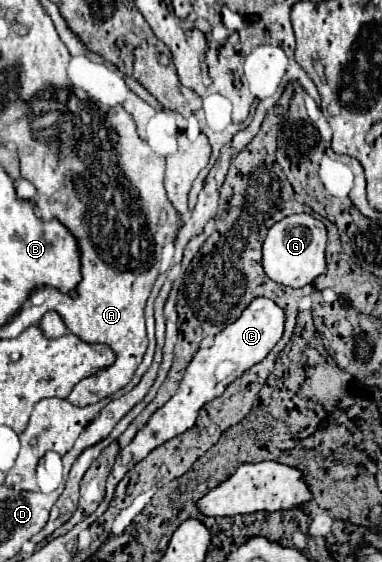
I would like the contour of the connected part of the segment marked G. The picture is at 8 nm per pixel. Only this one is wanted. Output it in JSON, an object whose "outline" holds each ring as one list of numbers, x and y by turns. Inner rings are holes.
{"outline":[[308,213,284,217,282,221,274,223,268,229,268,235,264,239,264,245,262,245,264,273,280,285,294,287,294,289,304,287,312,283,326,269,324,247,326,247,326,227,322,221,314,219]]}

